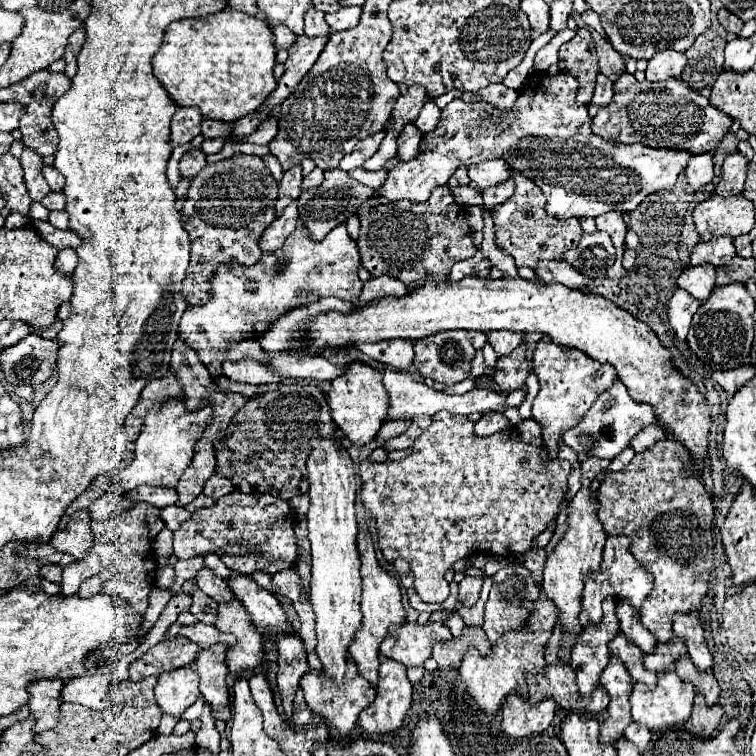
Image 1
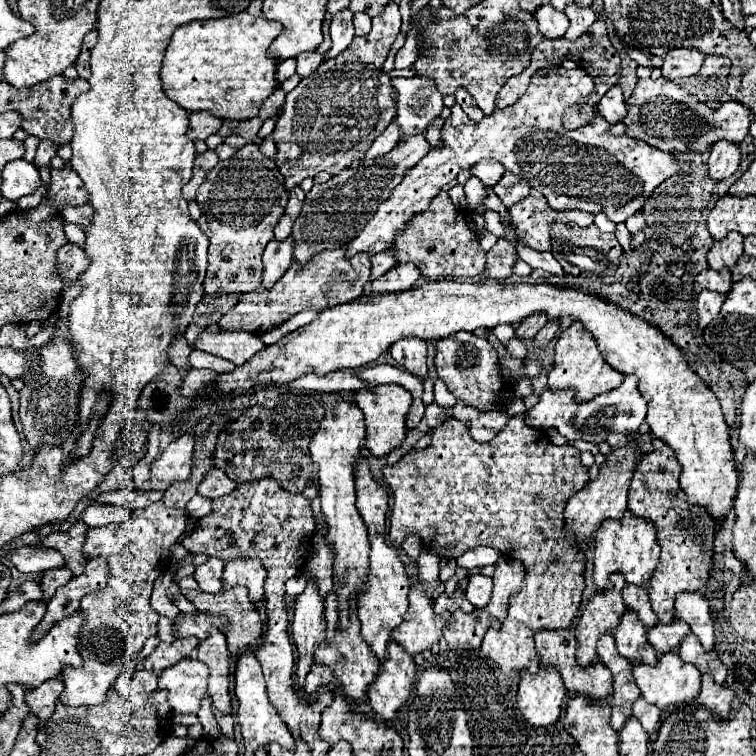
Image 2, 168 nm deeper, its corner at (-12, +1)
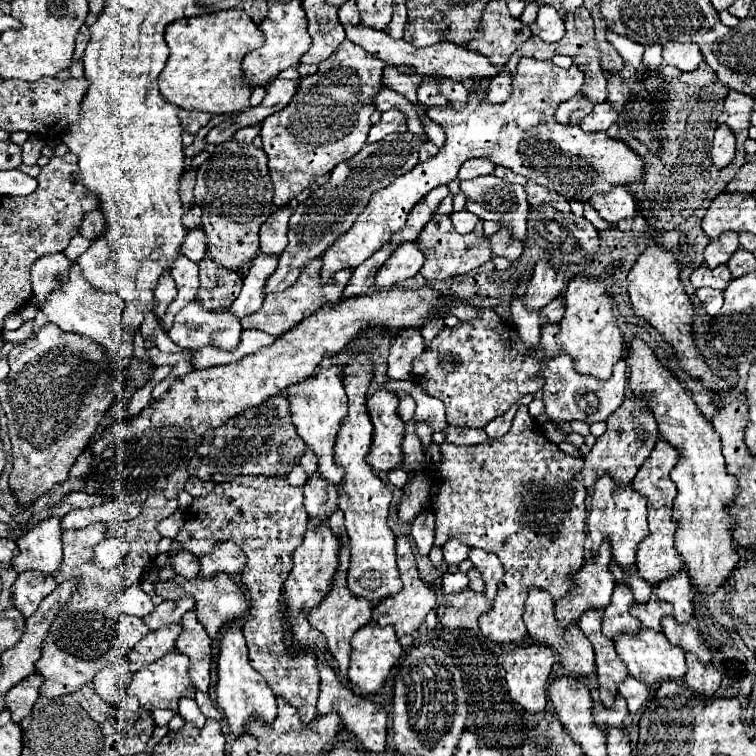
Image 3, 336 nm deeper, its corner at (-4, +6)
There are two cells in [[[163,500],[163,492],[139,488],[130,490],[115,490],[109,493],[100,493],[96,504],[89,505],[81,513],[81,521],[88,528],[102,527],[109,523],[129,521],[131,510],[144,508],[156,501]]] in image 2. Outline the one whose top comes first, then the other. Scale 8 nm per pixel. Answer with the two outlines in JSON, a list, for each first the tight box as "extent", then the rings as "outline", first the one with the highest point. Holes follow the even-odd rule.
[{"extent":[96,488,163,510],"outline":[[[139,488],[130,490],[115,490],[109,493],[100,493],[96,498],[96,503],[120,505],[129,510],[144,508],[156,501],[163,500],[163,492],[147,490],[142,491]]]},{"extent":[81,504,131,528],"outline":[[[92,504],[81,513],[81,521],[88,528],[102,527],[109,523],[122,523],[129,521],[131,510],[120,505]]]}]

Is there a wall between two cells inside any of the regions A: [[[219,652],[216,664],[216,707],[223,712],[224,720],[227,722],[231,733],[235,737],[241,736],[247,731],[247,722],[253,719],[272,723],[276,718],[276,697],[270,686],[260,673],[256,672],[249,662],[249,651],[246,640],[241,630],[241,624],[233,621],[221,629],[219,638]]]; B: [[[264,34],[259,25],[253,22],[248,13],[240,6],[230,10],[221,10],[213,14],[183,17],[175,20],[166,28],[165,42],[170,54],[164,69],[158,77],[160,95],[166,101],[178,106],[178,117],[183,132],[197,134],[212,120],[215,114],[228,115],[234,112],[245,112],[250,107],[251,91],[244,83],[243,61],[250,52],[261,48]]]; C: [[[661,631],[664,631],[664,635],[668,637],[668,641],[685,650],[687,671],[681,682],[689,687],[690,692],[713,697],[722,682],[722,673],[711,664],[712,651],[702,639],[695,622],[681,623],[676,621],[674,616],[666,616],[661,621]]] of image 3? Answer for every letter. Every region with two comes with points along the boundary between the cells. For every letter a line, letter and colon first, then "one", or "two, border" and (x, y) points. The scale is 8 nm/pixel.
A: one
B: two, border (179, 109), (197, 109), (207, 111), (212, 115)
C: two, border (685, 652), (691, 652), (700, 661), (710, 663)

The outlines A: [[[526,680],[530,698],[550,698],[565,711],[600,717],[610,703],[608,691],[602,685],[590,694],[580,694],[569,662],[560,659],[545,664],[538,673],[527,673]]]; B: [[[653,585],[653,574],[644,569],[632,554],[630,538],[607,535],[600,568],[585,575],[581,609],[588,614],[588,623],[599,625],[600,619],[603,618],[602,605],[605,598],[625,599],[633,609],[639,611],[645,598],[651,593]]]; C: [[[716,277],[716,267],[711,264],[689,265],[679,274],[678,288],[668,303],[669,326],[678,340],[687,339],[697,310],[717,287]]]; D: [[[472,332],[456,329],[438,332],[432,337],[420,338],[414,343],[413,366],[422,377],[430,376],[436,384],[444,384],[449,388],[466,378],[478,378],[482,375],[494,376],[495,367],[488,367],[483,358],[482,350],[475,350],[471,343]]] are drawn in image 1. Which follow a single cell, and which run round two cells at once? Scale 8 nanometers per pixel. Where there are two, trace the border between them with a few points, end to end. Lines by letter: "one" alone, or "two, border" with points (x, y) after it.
A: one
B: one
C: two, border (678, 287), (685, 289), (692, 296), (697, 297), (703, 302)
D: two, border (476, 351), (469, 364), (469, 377)

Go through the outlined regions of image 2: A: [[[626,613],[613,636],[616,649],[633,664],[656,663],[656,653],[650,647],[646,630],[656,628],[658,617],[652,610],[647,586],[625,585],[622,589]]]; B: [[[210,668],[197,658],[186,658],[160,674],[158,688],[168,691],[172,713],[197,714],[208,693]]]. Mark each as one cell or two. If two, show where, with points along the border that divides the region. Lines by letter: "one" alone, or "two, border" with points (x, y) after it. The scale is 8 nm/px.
A: two, border (627, 610), (633, 611), (647, 629)
B: one

